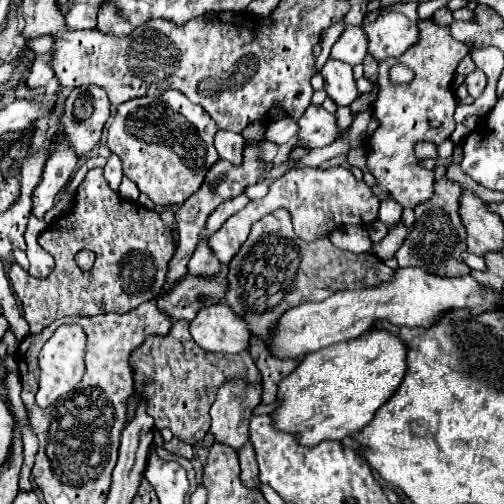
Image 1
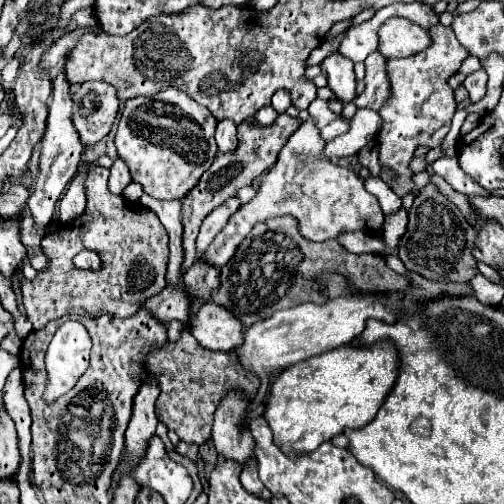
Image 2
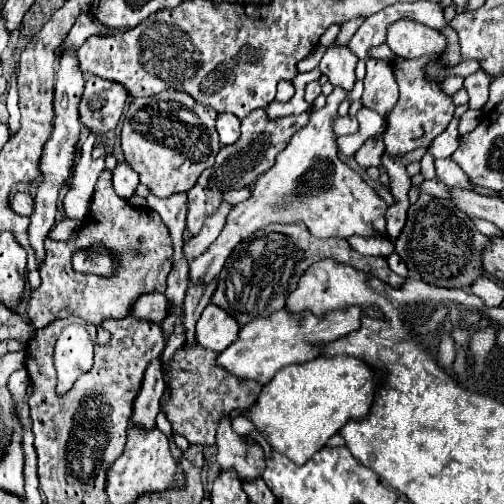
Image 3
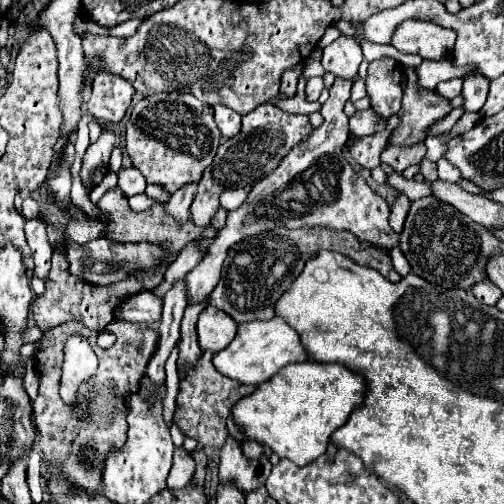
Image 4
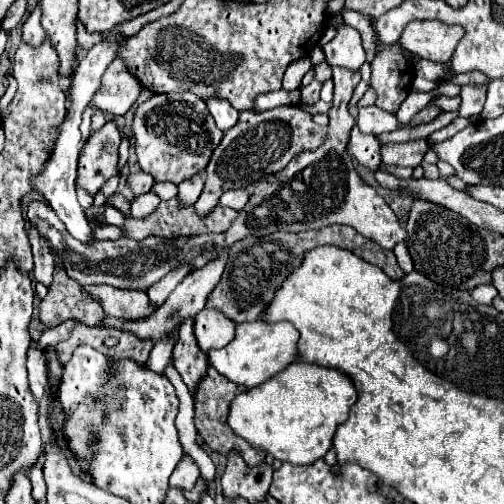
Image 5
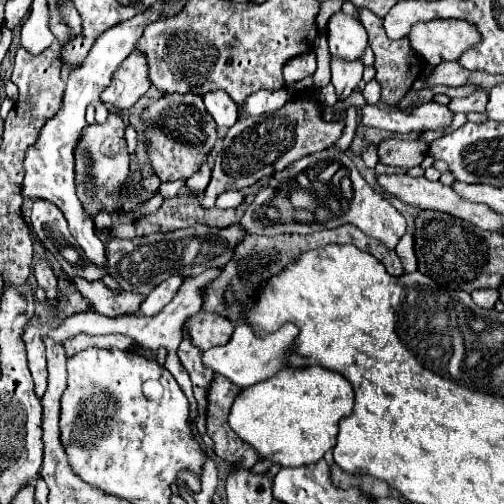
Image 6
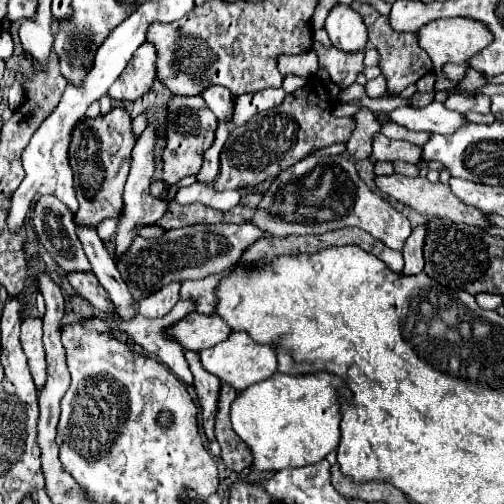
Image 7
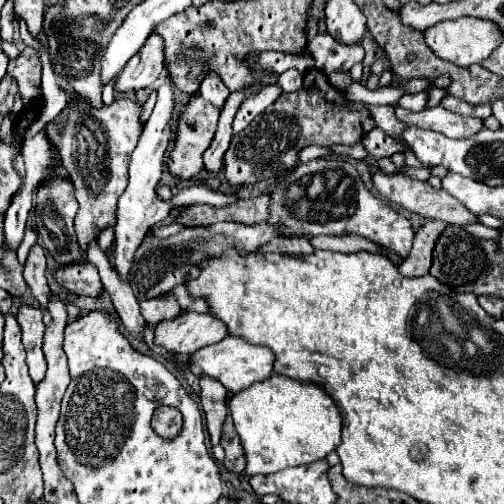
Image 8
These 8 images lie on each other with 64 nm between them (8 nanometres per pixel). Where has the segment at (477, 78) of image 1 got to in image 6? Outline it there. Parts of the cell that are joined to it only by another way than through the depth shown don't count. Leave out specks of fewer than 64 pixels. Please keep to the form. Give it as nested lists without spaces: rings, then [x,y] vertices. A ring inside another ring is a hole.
[[[478,90],[466,98],[454,98],[450,100],[448,108],[452,112],[486,112],[486,104],[488,104],[488,92],[486,90]]]

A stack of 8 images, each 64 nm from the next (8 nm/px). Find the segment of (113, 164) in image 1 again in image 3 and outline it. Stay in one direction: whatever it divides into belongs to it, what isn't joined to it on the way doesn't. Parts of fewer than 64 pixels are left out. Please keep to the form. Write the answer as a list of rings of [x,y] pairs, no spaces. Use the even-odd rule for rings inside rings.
[[[118,164],[116,170],[112,172],[112,186],[118,196],[130,198],[140,184],[138,174],[128,166],[128,164]]]

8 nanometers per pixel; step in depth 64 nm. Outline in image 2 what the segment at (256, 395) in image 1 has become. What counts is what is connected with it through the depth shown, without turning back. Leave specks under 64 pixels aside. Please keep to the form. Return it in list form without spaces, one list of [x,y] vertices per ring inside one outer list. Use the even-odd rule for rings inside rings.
[[[230,392],[218,406],[214,414],[214,428],[212,440],[216,444],[218,456],[224,460],[234,460],[238,464],[246,464],[246,460],[256,456],[256,442],[250,432],[240,432],[238,424],[246,416],[248,400],[242,398],[238,392]]]

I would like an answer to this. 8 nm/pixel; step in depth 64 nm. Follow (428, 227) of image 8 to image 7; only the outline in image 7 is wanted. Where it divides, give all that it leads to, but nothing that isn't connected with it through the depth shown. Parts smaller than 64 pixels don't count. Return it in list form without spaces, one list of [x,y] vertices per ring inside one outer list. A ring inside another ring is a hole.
[[[424,224],[424,226],[414,228],[412,234],[407,238],[404,250],[402,250],[402,256],[406,260],[402,274],[424,272],[424,242],[426,242],[424,236],[426,234],[428,234],[428,228]]]

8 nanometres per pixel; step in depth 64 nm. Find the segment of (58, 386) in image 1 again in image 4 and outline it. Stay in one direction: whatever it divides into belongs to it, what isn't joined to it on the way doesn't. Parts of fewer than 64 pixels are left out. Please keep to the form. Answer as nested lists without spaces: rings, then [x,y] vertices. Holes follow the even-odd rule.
[[[72,336],[66,342],[64,352],[66,358],[62,366],[60,396],[64,404],[68,404],[70,408],[78,408],[78,388],[96,374],[98,358],[90,348],[90,344],[80,336]]]

